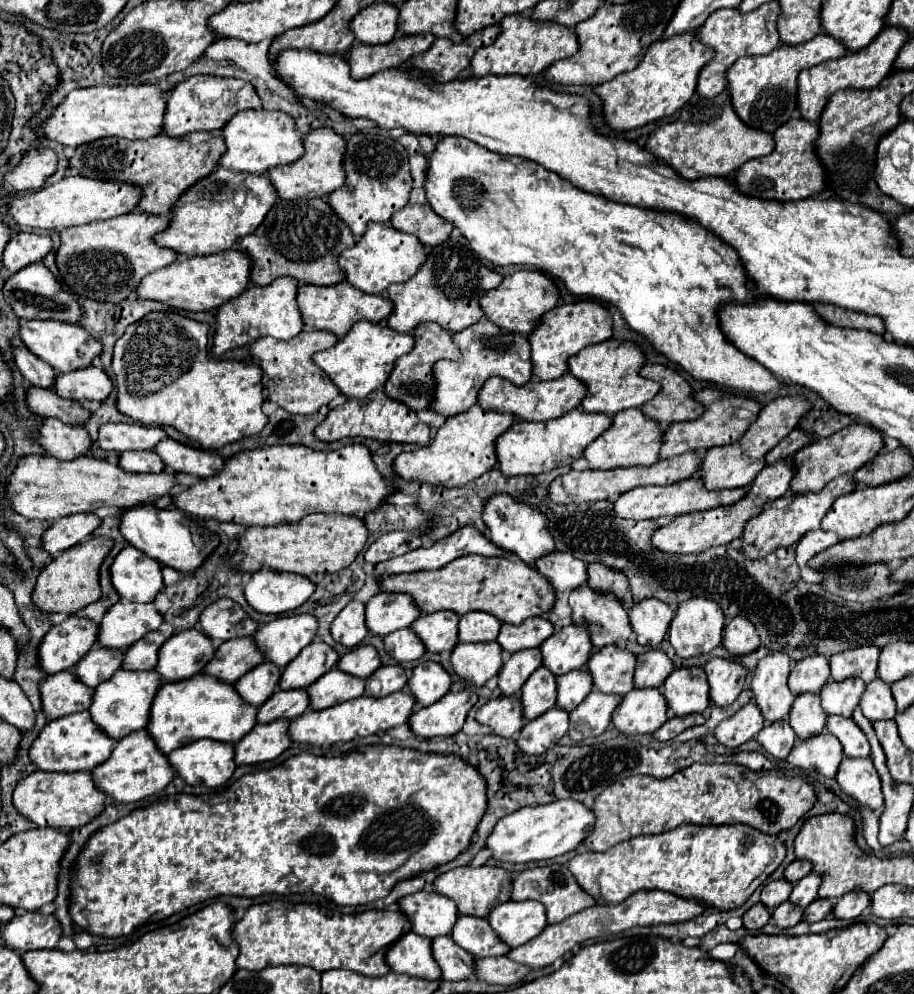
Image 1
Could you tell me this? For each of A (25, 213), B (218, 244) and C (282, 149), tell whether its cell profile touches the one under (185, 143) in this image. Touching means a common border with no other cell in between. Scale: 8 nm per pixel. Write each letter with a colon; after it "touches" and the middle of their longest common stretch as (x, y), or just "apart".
A: touches (116, 180)
B: touches (192, 186)
C: touches (226, 147)

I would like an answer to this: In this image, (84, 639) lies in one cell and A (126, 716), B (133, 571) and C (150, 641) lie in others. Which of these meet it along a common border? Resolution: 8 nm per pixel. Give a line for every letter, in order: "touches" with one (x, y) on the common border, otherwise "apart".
A: apart
B: apart
C: apart

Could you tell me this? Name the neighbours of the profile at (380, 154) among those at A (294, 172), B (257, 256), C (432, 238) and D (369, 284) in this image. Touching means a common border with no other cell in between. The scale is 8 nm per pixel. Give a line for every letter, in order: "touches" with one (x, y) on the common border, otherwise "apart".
A: touches (343, 168)
B: touches (341, 219)
C: touches (402, 206)
D: touches (368, 224)

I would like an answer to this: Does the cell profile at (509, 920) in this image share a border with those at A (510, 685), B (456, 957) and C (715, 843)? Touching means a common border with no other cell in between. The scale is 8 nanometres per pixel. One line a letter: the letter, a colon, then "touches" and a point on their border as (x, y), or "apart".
A: apart
B: apart
C: touches (532, 938)

